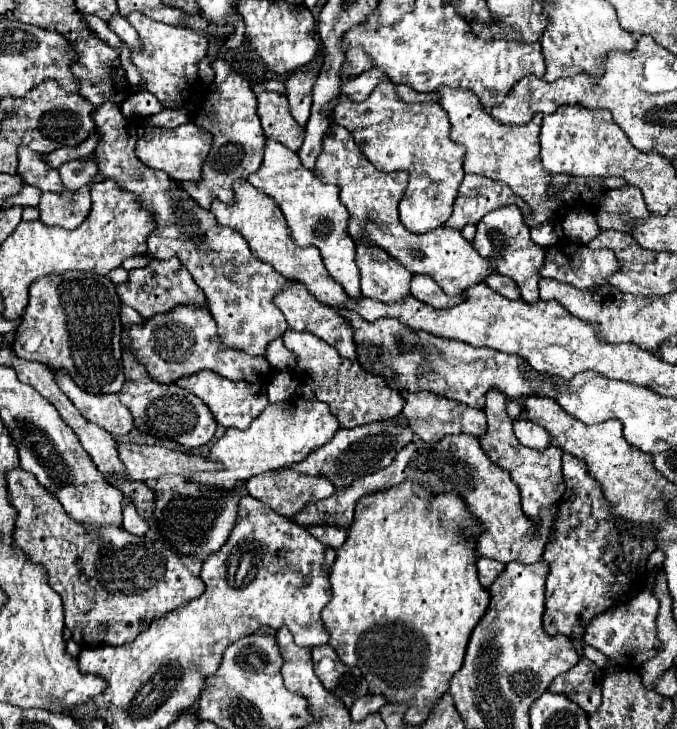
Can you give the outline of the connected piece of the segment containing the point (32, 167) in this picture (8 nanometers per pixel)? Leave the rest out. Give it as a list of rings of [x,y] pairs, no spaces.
[[[24,146],[24,148],[20,148],[18,156],[20,156],[18,174],[24,178],[24,184],[36,186],[42,192],[56,192],[56,194],[64,192],[58,170],[50,168],[36,152],[32,152],[28,146]]]

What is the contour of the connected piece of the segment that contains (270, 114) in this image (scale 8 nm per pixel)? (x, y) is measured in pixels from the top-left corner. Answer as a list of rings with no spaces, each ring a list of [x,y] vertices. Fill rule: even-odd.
[[[276,92],[258,94],[258,116],[266,138],[278,140],[294,152],[302,146],[304,130],[296,124],[296,120],[292,120],[292,114],[288,112],[286,94]]]

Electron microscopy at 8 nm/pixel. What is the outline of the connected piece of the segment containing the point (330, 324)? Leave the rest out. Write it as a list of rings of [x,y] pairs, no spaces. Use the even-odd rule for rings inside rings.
[[[288,282],[280,294],[274,296],[272,300],[282,314],[286,316],[286,322],[292,330],[300,330],[300,332],[312,332],[318,338],[326,340],[330,346],[334,346],[338,350],[340,356],[348,358],[348,360],[358,360],[358,352],[356,352],[356,342],[354,342],[354,330],[350,326],[350,322],[334,308],[328,308],[324,304],[320,304],[316,298],[310,296],[310,292],[306,290],[306,286],[302,282]]]

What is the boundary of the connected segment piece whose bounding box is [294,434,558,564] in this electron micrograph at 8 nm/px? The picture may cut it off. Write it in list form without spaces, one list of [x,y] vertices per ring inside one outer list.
[[[468,434],[444,436],[436,444],[424,444],[422,440],[414,440],[396,454],[394,462],[388,468],[354,480],[354,484],[350,488],[334,492],[328,500],[320,500],[316,504],[310,504],[300,514],[296,514],[294,520],[300,526],[334,524],[334,526],[348,528],[352,524],[354,506],[360,496],[366,496],[366,494],[378,492],[378,490],[386,490],[390,486],[400,484],[406,478],[432,490],[432,494],[458,492],[466,500],[470,512],[476,518],[480,518],[480,522],[484,526],[484,532],[476,538],[480,554],[484,558],[492,558],[492,560],[498,560],[504,564],[508,564],[512,560],[522,562],[522,564],[534,564],[540,560],[546,544],[552,540],[552,530],[554,530],[552,524],[556,522],[558,506],[552,504],[548,508],[542,508],[540,522],[534,528],[534,522],[528,520],[528,516],[520,508],[518,486],[512,482],[510,474],[504,468],[500,468],[498,464],[492,464],[488,454],[480,448],[478,440]]]

